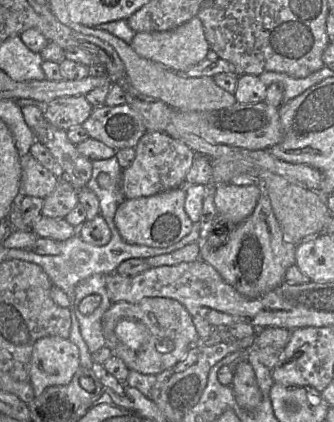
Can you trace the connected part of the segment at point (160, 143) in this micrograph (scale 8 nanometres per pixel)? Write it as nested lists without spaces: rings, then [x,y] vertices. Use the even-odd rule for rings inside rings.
[[[146,132],[135,146],[135,158],[132,164],[122,172],[125,198],[147,197],[186,186],[186,174],[197,155],[199,154],[186,144],[172,138],[165,132]]]

